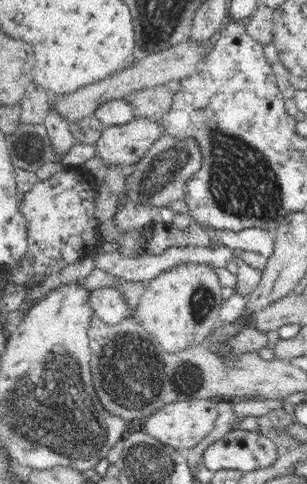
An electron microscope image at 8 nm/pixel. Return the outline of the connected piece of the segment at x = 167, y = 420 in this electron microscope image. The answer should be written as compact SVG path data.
M197 399L185 402L173 402L147 416L139 423L139 427L147 435L157 441L178 450L189 450L201 441L213 430L217 420L217 399Z

